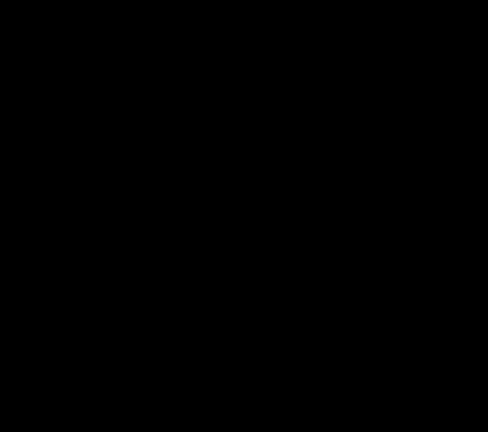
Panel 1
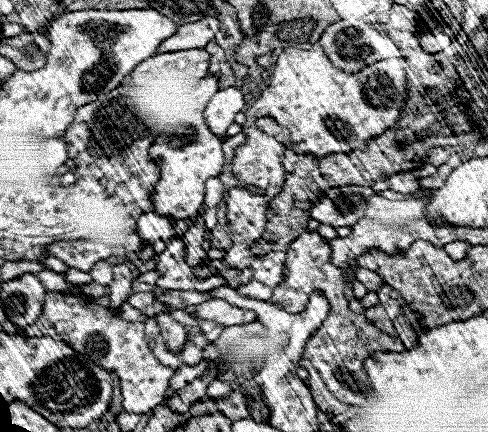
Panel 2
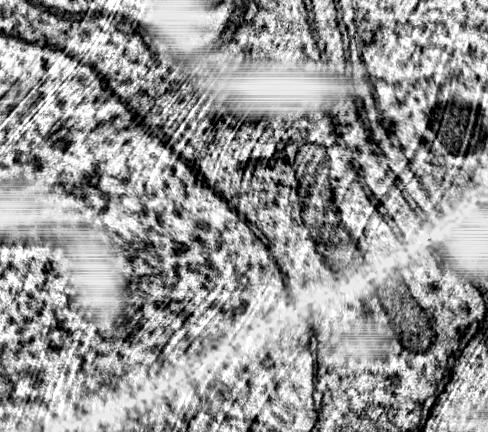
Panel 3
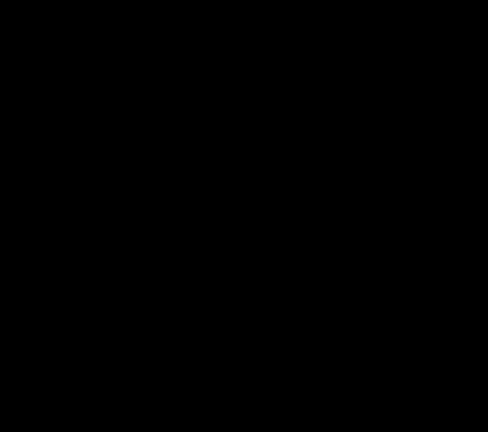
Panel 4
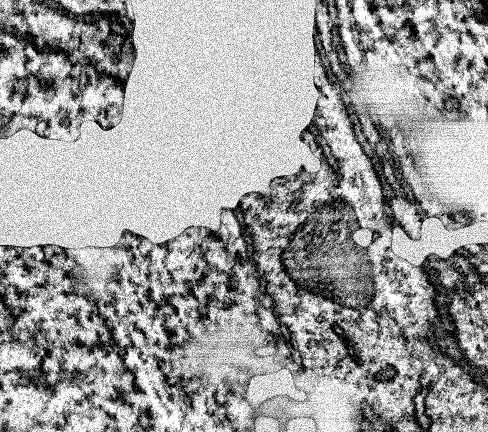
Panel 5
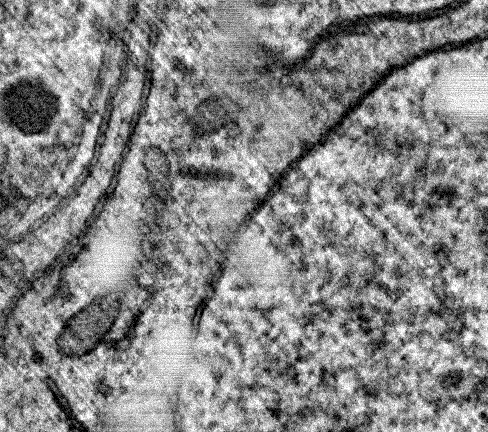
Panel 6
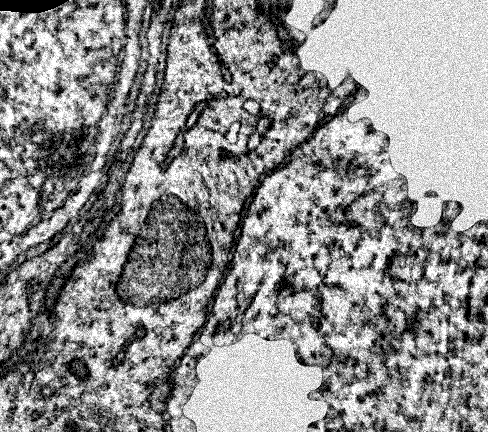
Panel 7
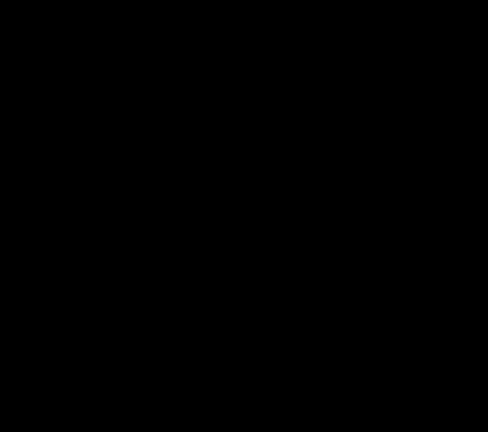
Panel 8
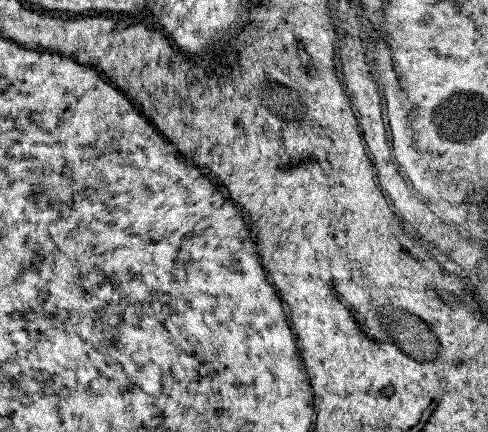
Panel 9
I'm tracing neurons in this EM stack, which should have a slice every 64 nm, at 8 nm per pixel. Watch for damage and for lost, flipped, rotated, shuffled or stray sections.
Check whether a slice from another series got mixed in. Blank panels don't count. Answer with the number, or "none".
2

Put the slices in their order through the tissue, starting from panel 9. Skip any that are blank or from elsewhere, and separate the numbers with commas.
9, 6, 3, 5, 7

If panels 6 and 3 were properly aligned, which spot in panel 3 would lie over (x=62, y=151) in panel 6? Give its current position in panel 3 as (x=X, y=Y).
(x=428, y=170)

